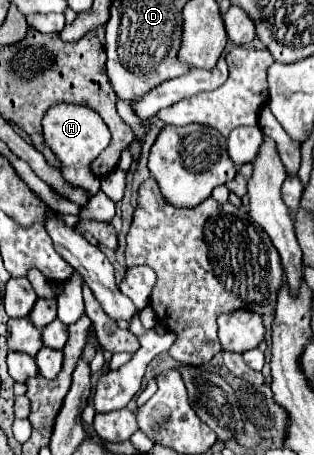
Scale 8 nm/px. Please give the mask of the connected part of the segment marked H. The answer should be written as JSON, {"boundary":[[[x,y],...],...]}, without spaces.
{"boundary":[[[61,103],[47,111],[47,115],[43,119],[43,135],[45,135],[45,143],[53,149],[53,153],[61,161],[63,177],[69,179],[69,183],[83,187],[87,193],[95,195],[99,191],[99,179],[91,173],[89,163],[93,159],[97,159],[97,155],[111,141],[111,133],[107,129],[107,125],[103,123],[103,119],[89,107]]]}

